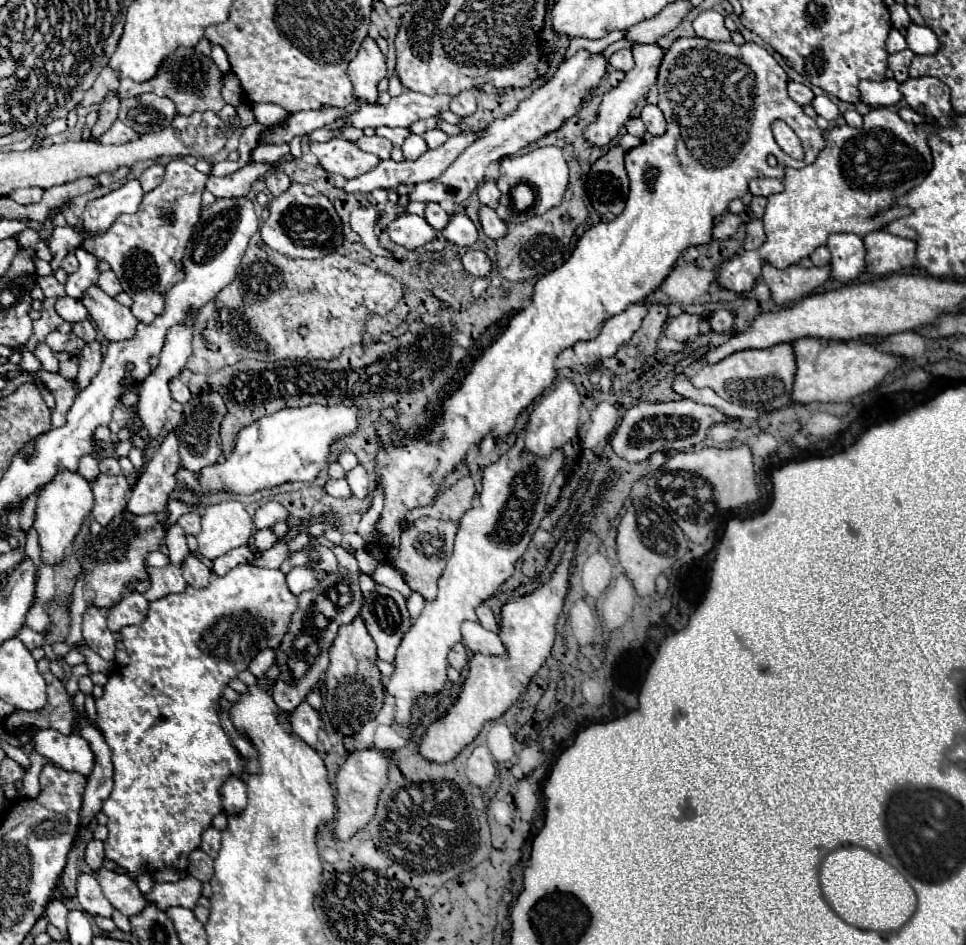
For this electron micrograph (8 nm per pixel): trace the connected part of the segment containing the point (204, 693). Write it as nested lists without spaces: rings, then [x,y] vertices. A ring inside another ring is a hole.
[[[240,564],[236,568],[232,568],[226,576],[212,576],[210,586],[206,588],[192,588],[186,586],[186,592],[182,594],[168,594],[160,600],[150,602],[148,608],[148,616],[144,618],[142,624],[138,626],[126,626],[124,630],[120,630],[122,634],[122,644],[126,646],[126,652],[130,654],[130,664],[118,668],[116,672],[112,672],[108,676],[108,682],[104,686],[104,694],[102,698],[96,700],[96,722],[106,738],[106,744],[112,750],[112,762],[114,762],[114,778],[116,784],[112,788],[112,794],[102,802],[102,812],[108,816],[108,838],[104,840],[104,852],[106,858],[116,862],[116,872],[118,874],[126,874],[130,876],[134,882],[140,874],[152,874],[156,870],[166,870],[166,868],[174,868],[178,872],[184,872],[188,866],[188,854],[200,846],[200,836],[206,828],[210,828],[212,818],[216,814],[220,814],[222,802],[218,796],[220,786],[224,784],[224,780],[228,778],[228,774],[238,774],[244,770],[246,760],[242,760],[236,750],[232,748],[228,736],[224,734],[220,720],[218,720],[218,700],[222,696],[222,688],[228,684],[230,676],[236,676],[240,670],[248,668],[248,662],[252,660],[252,654],[256,654],[256,650],[262,648],[278,648],[282,636],[288,630],[290,624],[290,616],[292,612],[298,608],[298,600],[294,594],[290,594],[290,590],[286,588],[286,580],[284,574],[280,570],[268,570],[268,568],[254,568],[248,564]]]

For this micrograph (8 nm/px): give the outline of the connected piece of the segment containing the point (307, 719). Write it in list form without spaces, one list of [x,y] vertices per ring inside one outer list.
[[[300,702],[292,712],[292,730],[310,746],[316,746],[316,734],[322,722],[308,702]]]

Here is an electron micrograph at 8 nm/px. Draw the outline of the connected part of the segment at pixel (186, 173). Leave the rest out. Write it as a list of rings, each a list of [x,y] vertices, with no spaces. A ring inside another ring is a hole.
[[[170,160],[162,184],[144,194],[136,214],[120,214],[104,234],[90,234],[84,226],[74,226],[84,236],[82,248],[110,264],[122,290],[134,300],[130,310],[142,324],[150,324],[164,312],[166,292],[184,278],[182,256],[192,236],[192,228],[200,220],[206,180],[206,174],[184,160]]]

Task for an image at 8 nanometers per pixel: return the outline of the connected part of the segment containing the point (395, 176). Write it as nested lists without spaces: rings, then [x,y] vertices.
[[[484,130],[480,132],[462,132],[458,136],[450,136],[440,148],[434,148],[434,150],[428,150],[424,152],[418,160],[414,162],[408,162],[408,160],[402,160],[402,162],[394,162],[394,160],[382,160],[374,170],[358,176],[358,178],[352,178],[352,180],[346,180],[342,190],[348,192],[348,194],[366,194],[366,192],[372,192],[376,188],[394,188],[398,184],[406,184],[406,186],[412,186],[416,182],[424,182],[424,180],[432,180],[432,178],[438,178],[472,142],[476,142],[478,138],[482,138]]]

